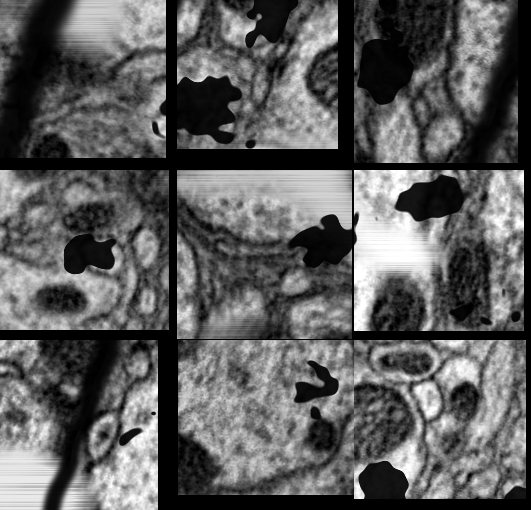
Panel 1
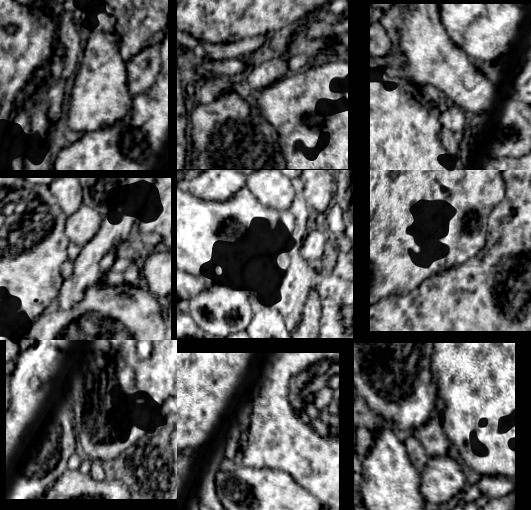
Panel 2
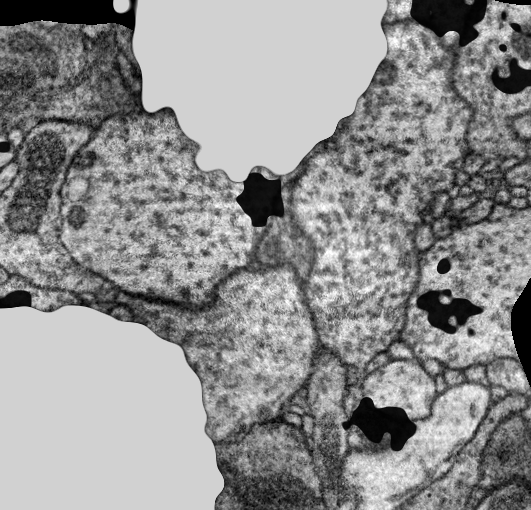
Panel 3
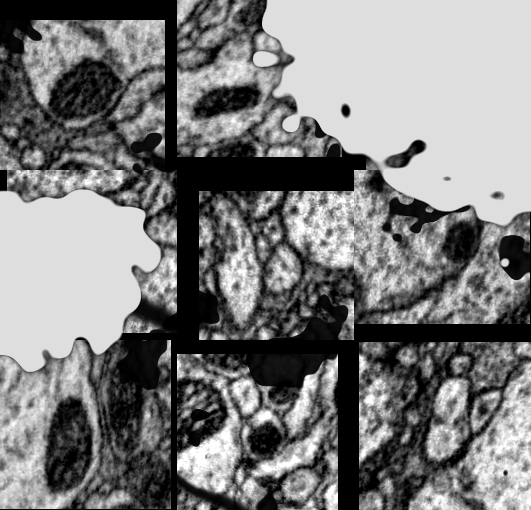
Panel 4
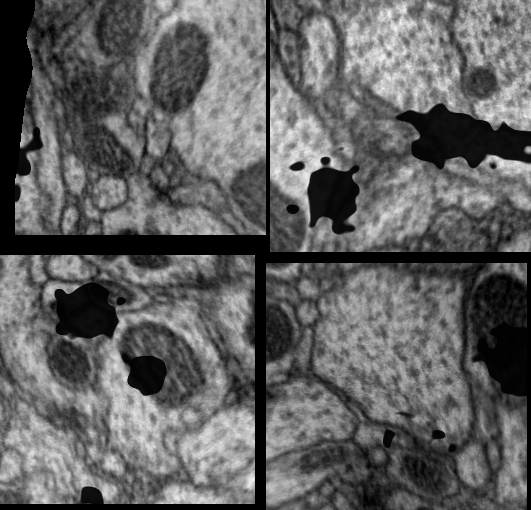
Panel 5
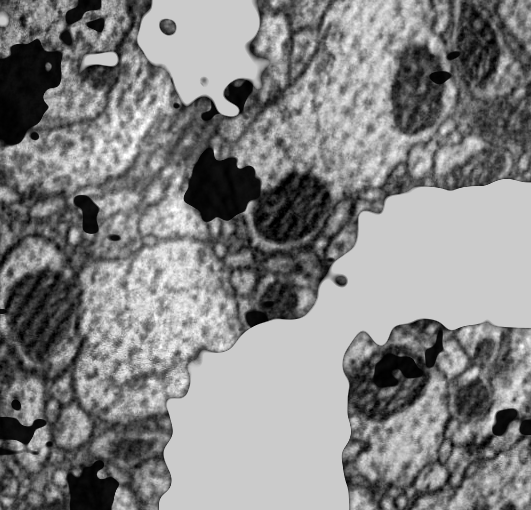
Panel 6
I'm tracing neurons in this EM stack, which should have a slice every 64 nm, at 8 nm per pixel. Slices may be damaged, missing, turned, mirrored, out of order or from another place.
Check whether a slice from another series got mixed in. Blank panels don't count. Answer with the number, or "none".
3

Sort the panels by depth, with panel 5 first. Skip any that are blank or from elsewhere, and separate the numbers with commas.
5, 6, 4, 1, 2

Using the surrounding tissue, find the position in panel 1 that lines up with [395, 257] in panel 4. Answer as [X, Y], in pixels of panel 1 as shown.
[255, 446]

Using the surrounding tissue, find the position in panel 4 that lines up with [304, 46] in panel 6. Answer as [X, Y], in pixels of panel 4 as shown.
[487, 403]

